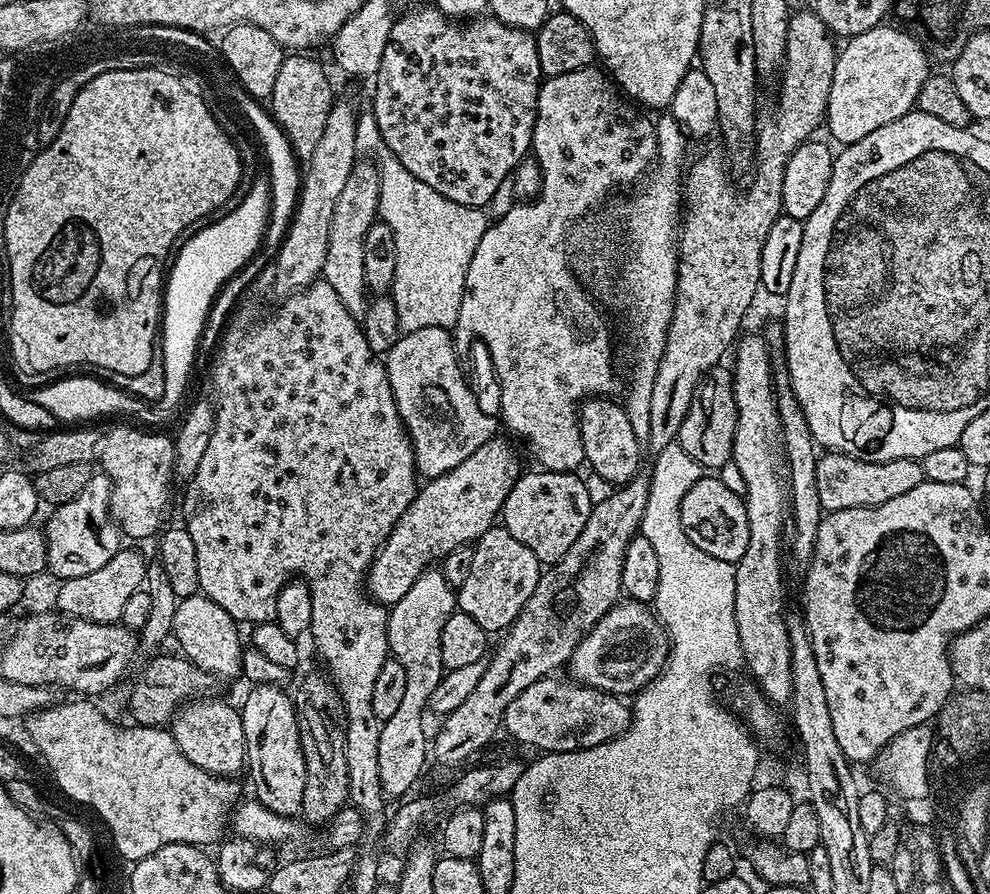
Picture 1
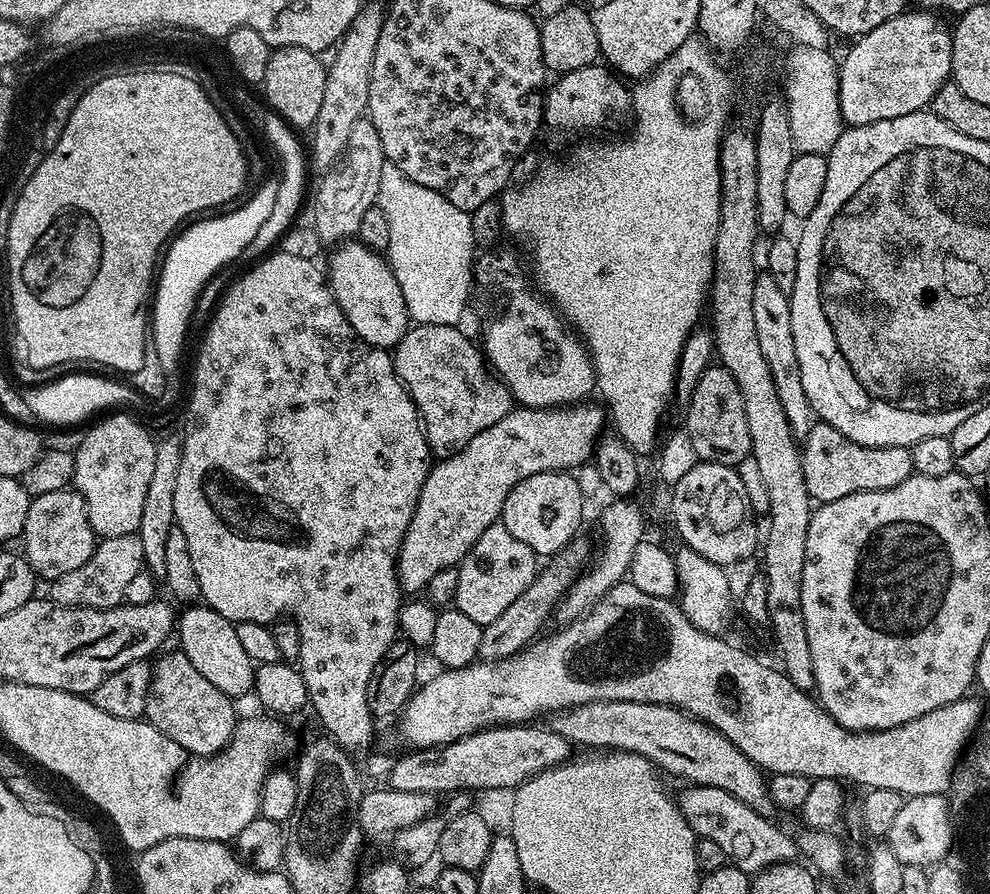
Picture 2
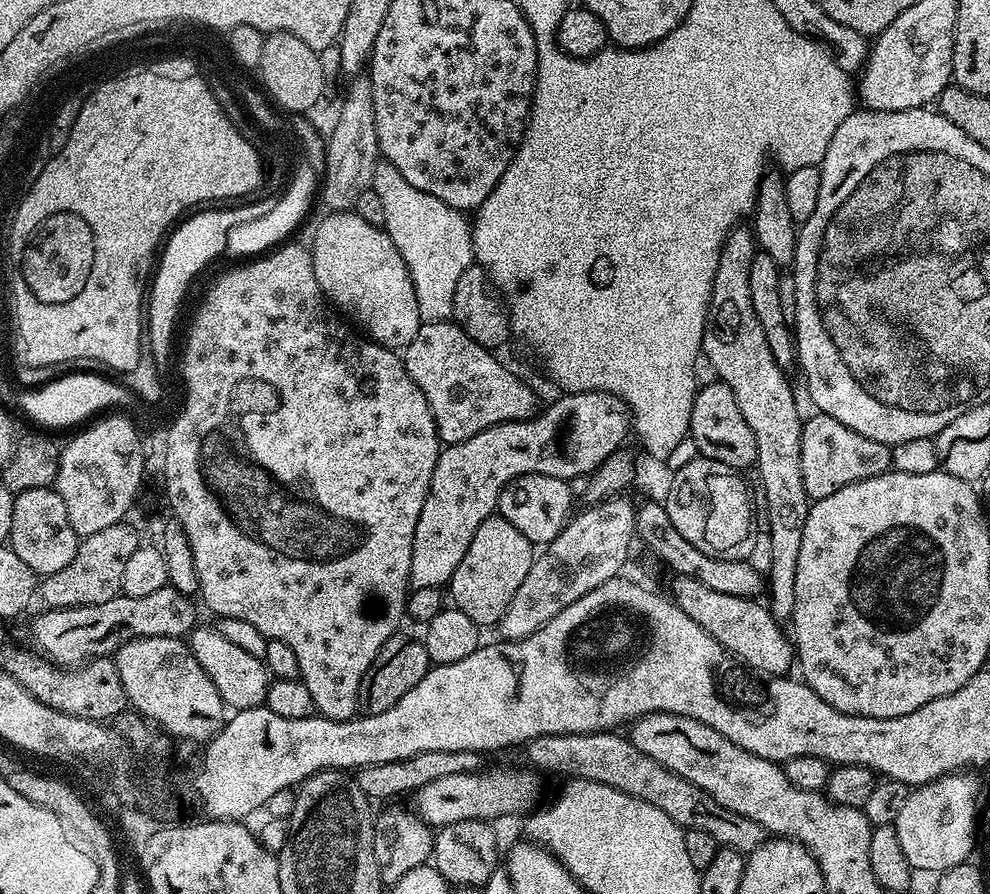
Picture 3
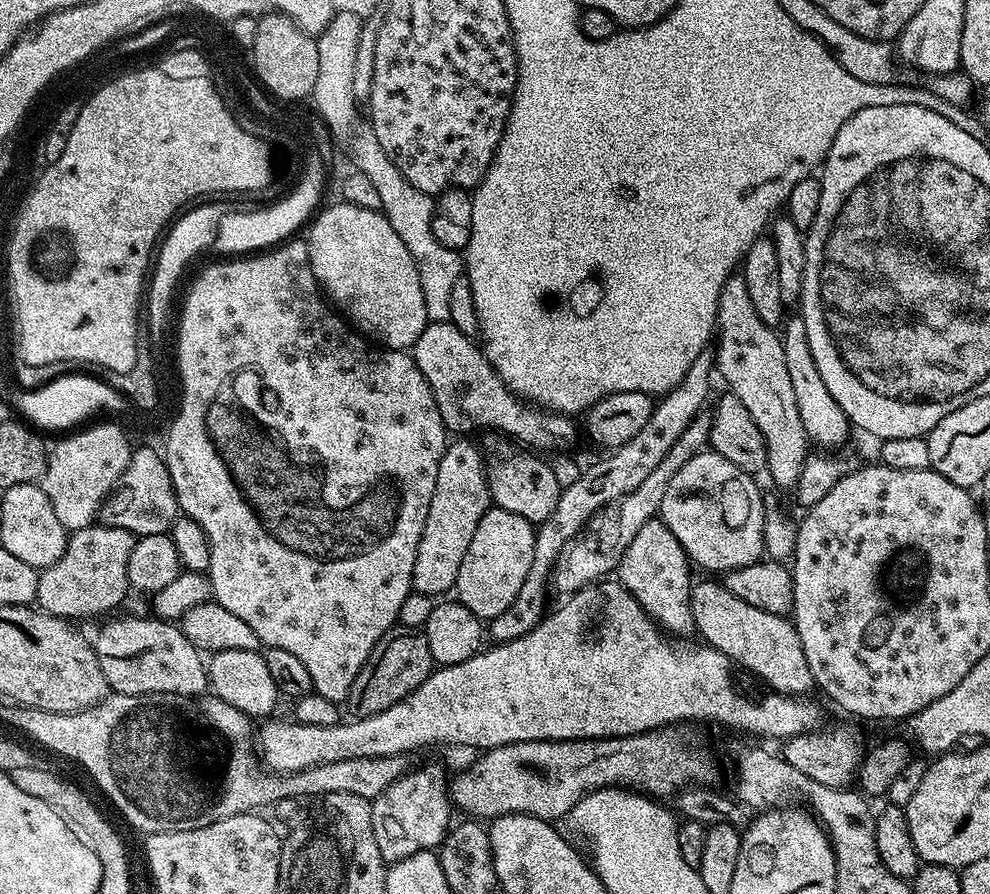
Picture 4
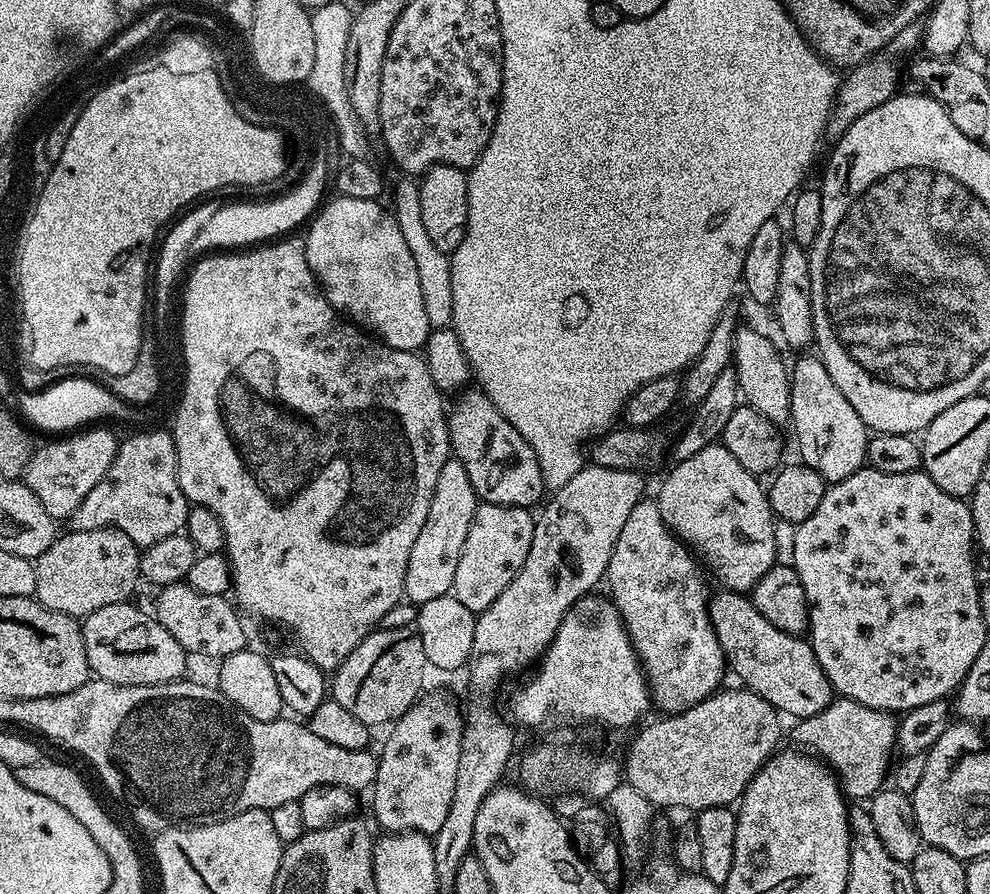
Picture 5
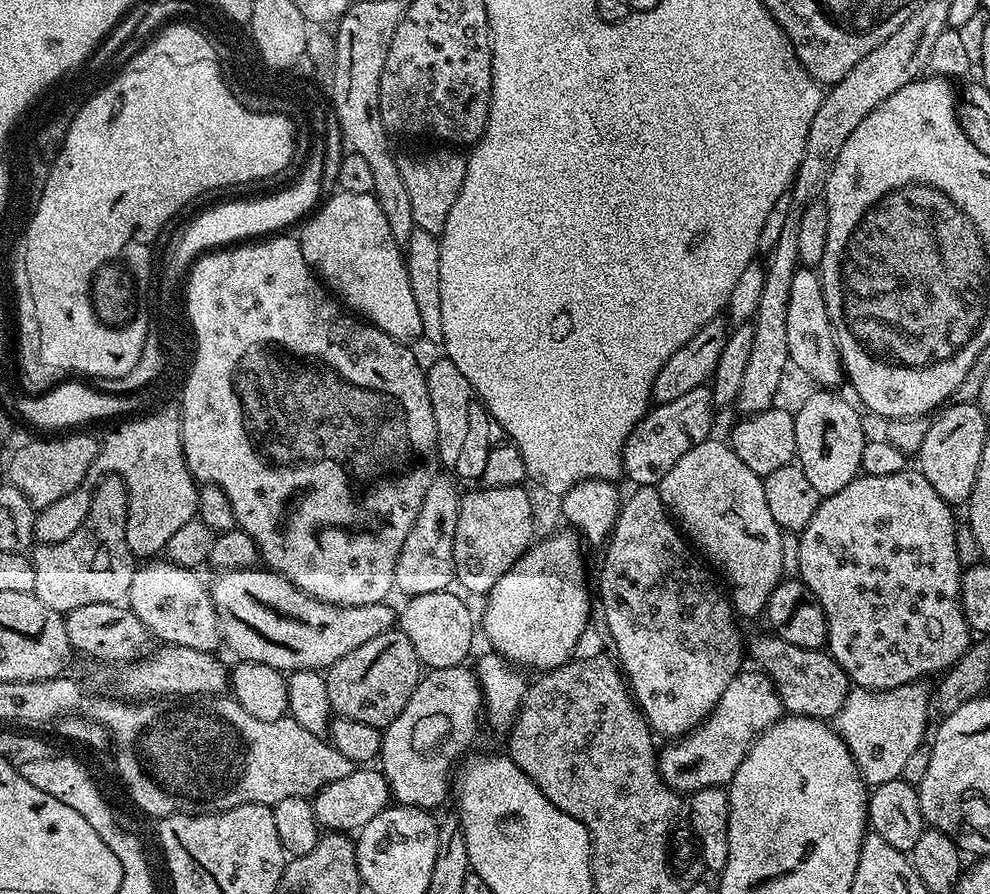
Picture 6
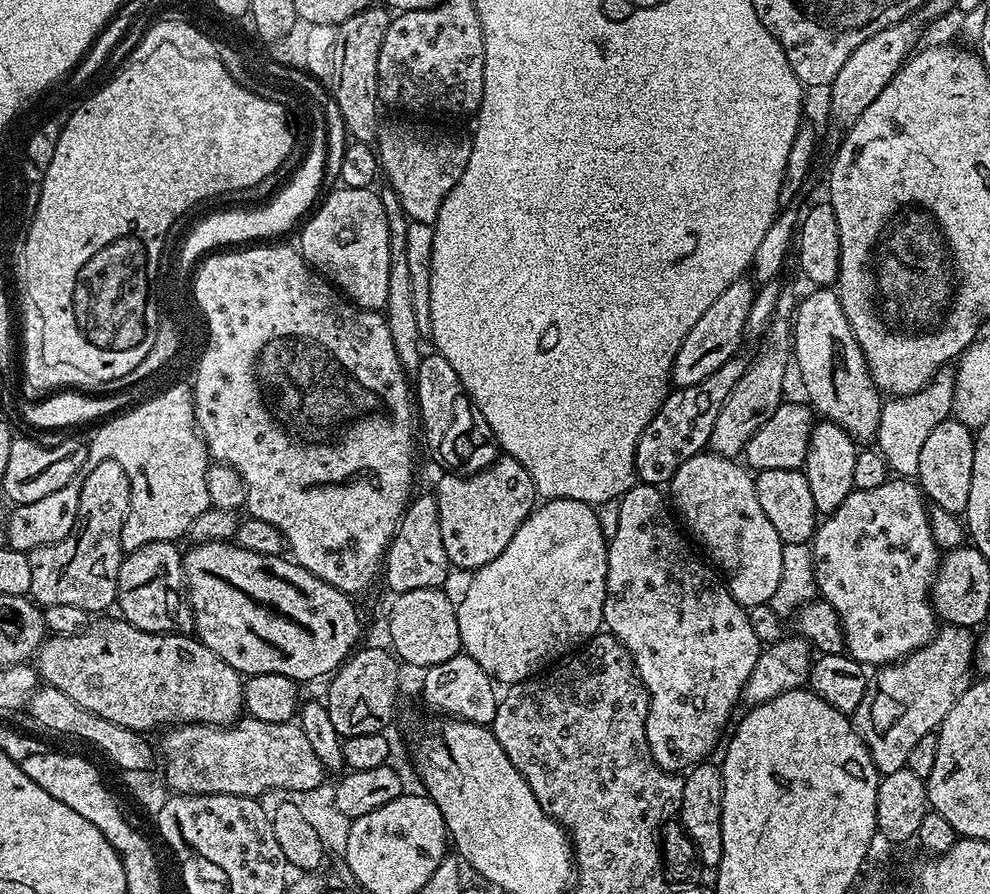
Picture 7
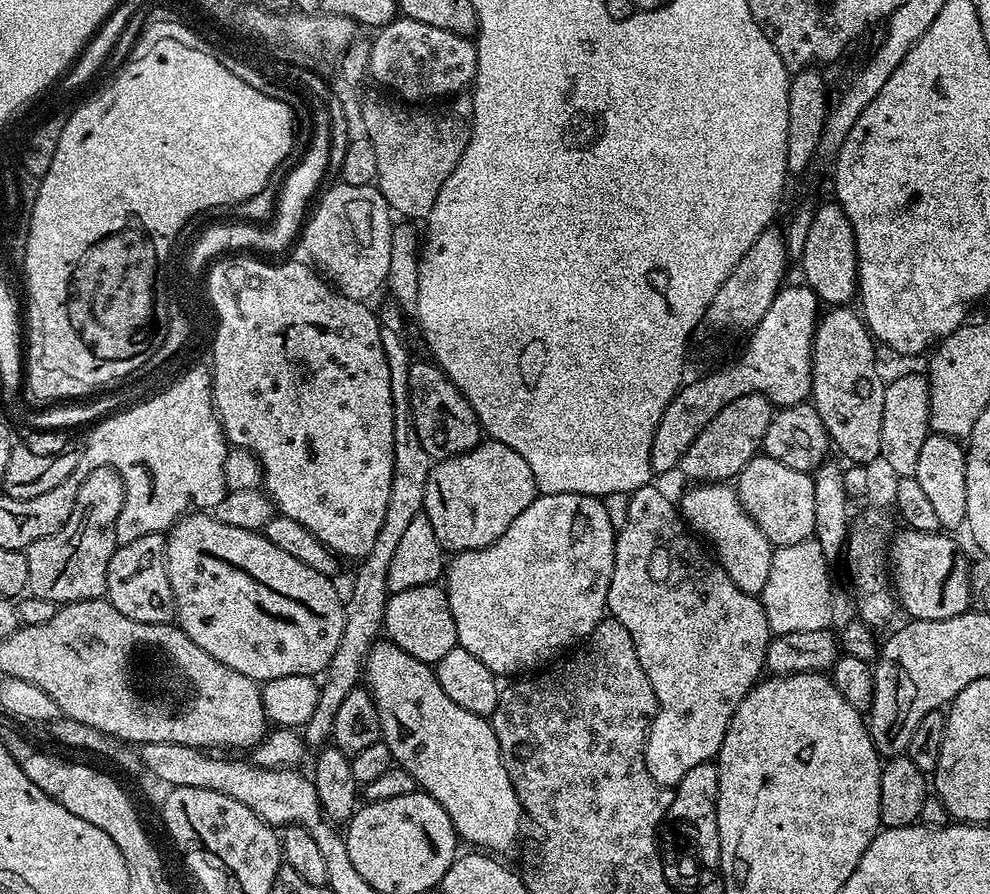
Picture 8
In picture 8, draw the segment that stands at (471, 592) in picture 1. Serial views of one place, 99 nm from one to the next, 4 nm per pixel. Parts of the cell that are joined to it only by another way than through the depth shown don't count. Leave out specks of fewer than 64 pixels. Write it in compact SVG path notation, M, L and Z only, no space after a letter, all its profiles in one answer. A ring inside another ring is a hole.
M491 438L463 452L457 456L451 456L445 460L433 463L430 470L430 478L426 482L426 494L424 495L423 515L434 526L434 535L438 537L440 547L449 553L469 552L490 546L506 530L510 530L510 522L530 506L537 498L536 483L534 474L530 474L530 466L510 446Z

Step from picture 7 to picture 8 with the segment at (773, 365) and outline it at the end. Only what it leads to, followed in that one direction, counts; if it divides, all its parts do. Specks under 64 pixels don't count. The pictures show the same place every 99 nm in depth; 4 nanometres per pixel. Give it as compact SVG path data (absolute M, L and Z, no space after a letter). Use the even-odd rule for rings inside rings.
M755 392L742 398L734 398L734 402L730 402L721 412L714 414L714 418L710 418L710 422L701 430L698 438L690 442L690 450L686 450L686 454L682 454L680 459L679 475L692 480L688 482L728 482L739 476L743 468L761 451L766 426L770 426L773 415L774 406L762 394Z

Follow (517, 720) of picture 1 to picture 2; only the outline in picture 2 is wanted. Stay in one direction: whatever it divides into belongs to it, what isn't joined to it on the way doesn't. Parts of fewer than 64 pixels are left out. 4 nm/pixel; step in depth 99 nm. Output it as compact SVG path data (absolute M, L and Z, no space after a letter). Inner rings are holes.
M595 700L586 702L577 708L566 708L563 712L551 717L550 727L566 738L574 746L580 744L584 750L615 750L618 752L633 752L648 759L649 764L655 766L661 773L669 772L680 780L688 780L689 785L714 786L718 790L726 790L734 794L742 802L746 802L752 808L764 810L769 807L770 799L766 787L765 777L761 769L753 764L738 746L716 731L704 721L681 712L679 708L672 708L668 704L647 704L646 702L622 702L621 700Z

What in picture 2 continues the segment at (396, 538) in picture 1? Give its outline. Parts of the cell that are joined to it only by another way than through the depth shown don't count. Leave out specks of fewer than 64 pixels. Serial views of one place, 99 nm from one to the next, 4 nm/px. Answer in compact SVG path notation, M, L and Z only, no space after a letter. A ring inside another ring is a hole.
M581 402L558 408L513 407L512 411L506 414L506 418L502 418L502 422L486 426L482 434L474 434L474 438L470 438L470 442L466 442L462 450L452 456L437 459L428 469L422 494L418 494L414 518L410 518L410 526L402 538L400 551L396 553L396 577L401 593L423 593L434 574L439 574L447 568L456 568L470 550L470 546L474 546L474 542L482 538L482 530L500 520L500 512L504 509L506 498L510 490L518 486L518 482L534 474L567 472L576 470L579 464L584 464L587 460L589 463L593 459L596 445L606 432L605 409L599 403L592 403Z

